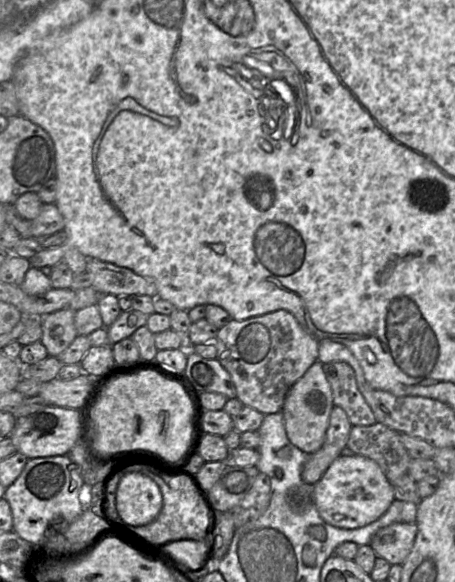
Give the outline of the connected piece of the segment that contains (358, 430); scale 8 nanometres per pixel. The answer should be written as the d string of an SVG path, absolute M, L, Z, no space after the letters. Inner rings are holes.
M382 423L354 425L345 450L374 460L391 484L408 474L411 457L400 439L400 433Z

